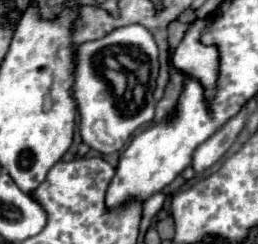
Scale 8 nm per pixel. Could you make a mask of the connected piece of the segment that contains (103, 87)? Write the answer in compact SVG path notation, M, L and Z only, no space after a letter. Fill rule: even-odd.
M142 25L120 27L98 41L88 41L88 43L78 45L74 49L74 85L70 91L72 91L72 97L74 97L74 101L78 105L78 113L80 113L82 141L90 149L104 153L104 155L120 151L132 139L134 131L138 131L140 127L144 127L146 123L150 123L154 119L156 101L154 101L152 93L156 89L156 77L158 77L158 47L156 47L152 33ZM112 45L134 47L146 57L146 65L138 69L138 79L134 79L134 85L130 85L128 91L118 101L114 97L114 89L112 89L110 81L102 73L98 73L92 63L96 53L100 53L102 49L112 47Z

